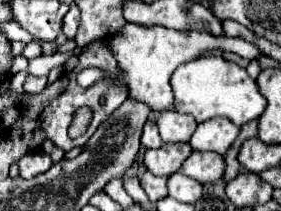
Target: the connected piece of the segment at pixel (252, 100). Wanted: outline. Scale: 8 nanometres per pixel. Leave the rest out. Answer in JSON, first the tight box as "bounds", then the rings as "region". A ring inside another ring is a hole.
{"bounds":[171,55,265,125],"region":[[[203,55],[175,69],[171,77],[171,87],[175,93],[175,111],[193,115],[197,123],[211,117],[227,117],[235,125],[243,125],[251,119],[261,117],[265,111],[265,97],[249,73],[233,61],[215,55]]]}

